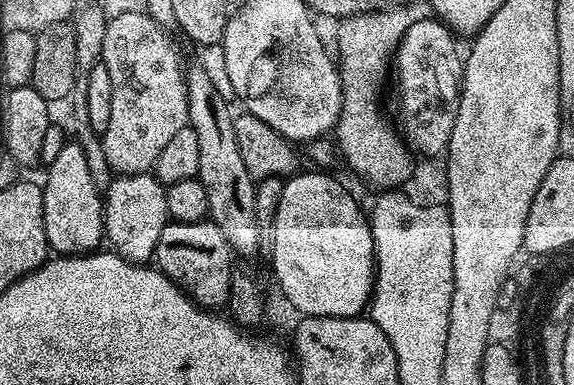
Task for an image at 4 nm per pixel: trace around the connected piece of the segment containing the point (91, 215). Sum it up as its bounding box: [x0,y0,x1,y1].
[42,140,105,257]

